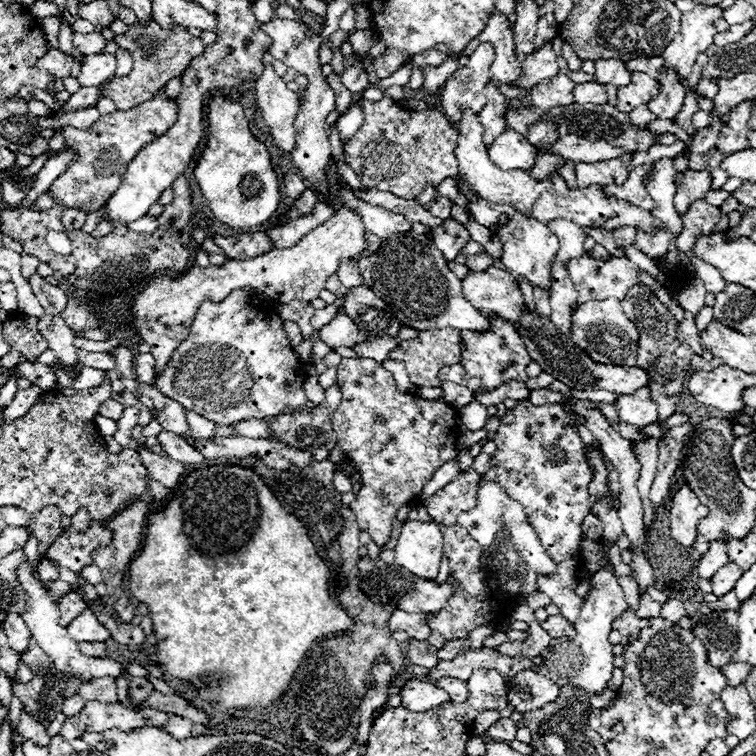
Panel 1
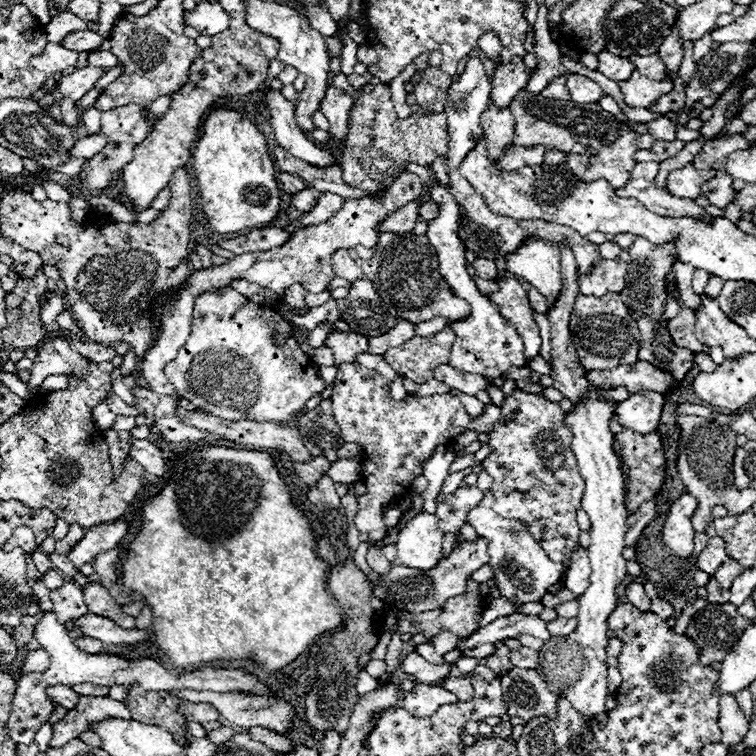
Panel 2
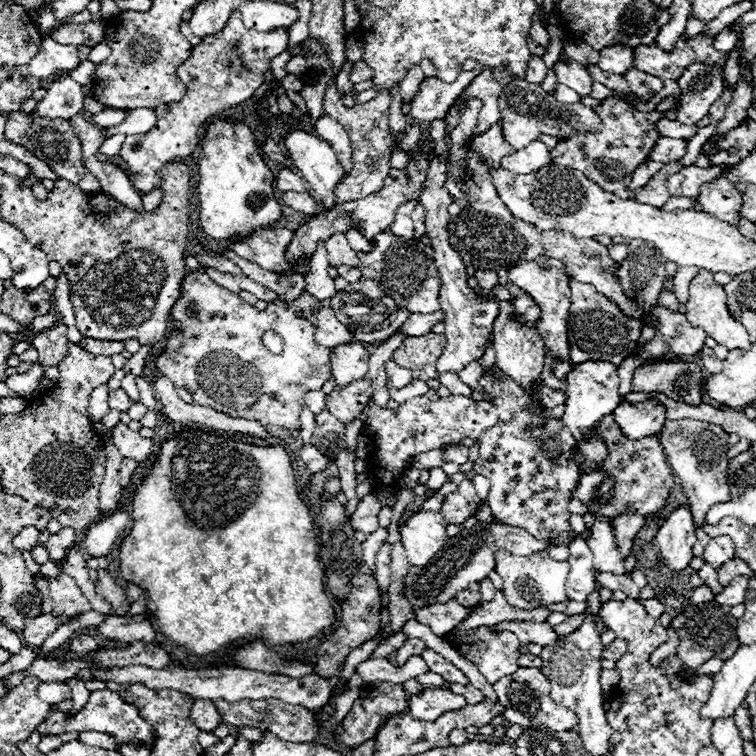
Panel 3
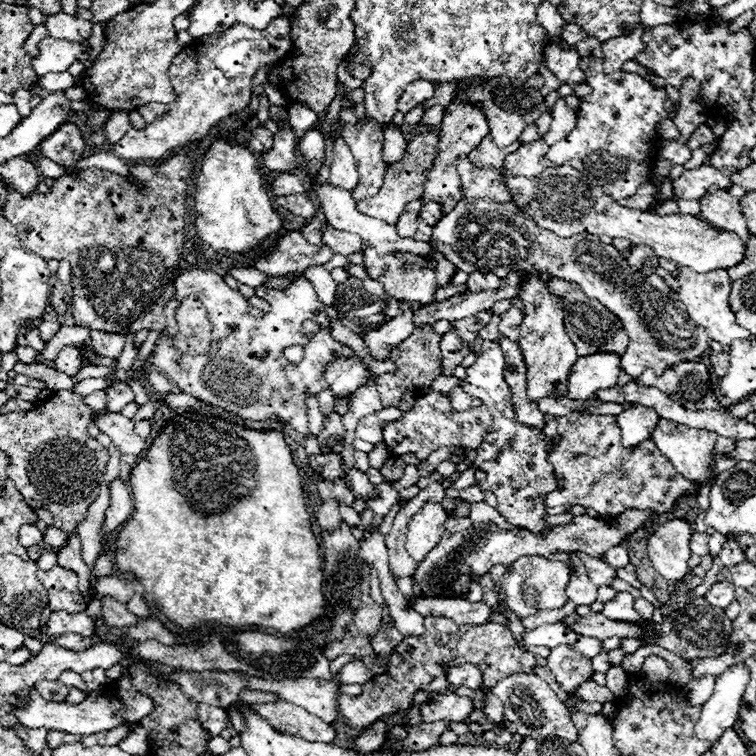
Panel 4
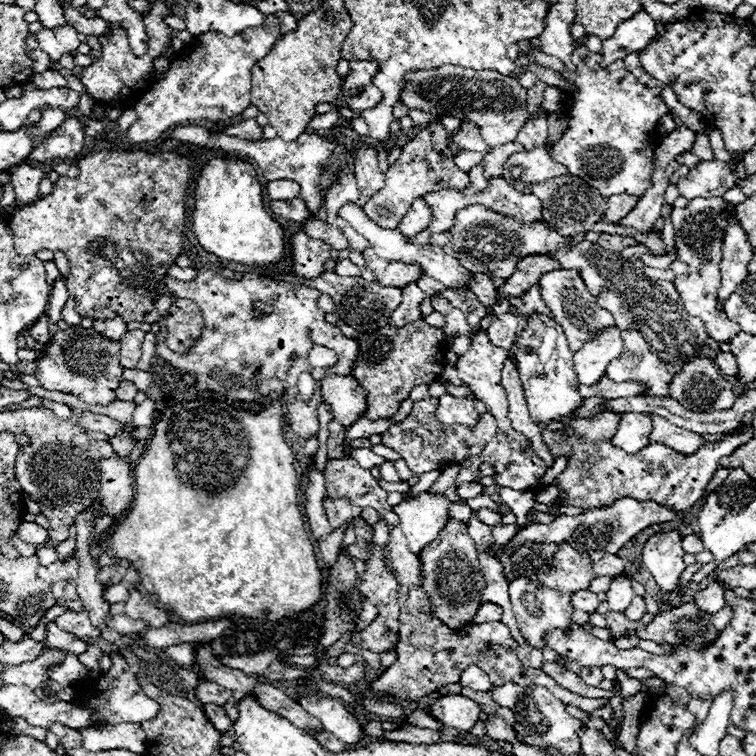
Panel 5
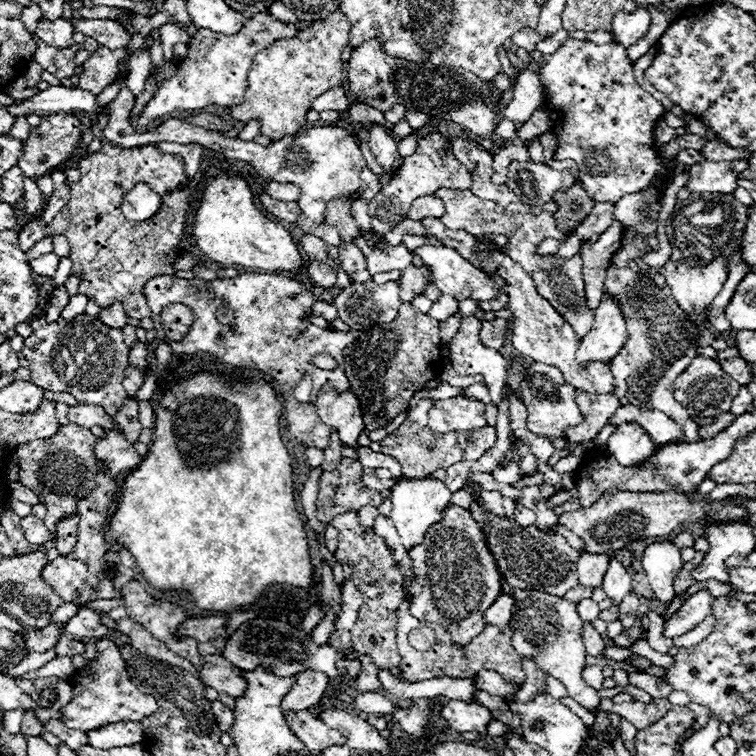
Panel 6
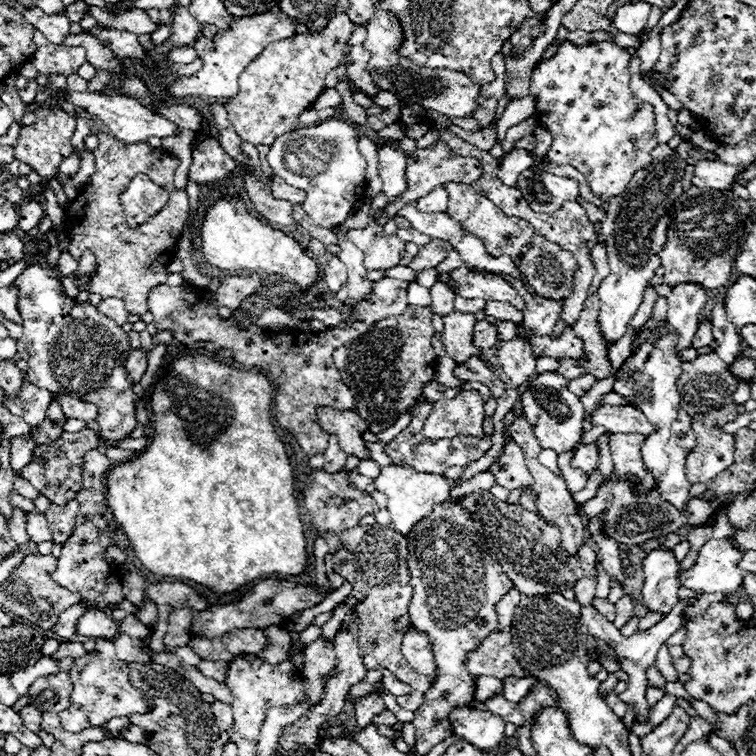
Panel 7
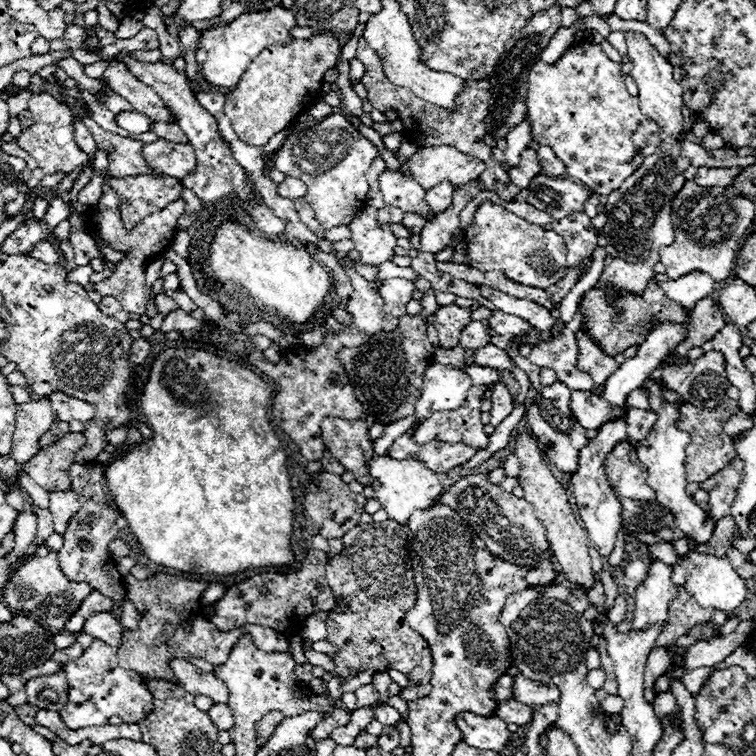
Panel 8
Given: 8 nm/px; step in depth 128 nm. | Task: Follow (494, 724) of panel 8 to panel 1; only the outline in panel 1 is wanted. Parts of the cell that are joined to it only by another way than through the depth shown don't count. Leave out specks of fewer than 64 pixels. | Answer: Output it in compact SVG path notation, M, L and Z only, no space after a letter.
M408 680L402 686L402 706L410 712L428 712L430 708L436 708L438 704L448 702L450 696L446 690L430 684L430 682L422 682L422 680Z

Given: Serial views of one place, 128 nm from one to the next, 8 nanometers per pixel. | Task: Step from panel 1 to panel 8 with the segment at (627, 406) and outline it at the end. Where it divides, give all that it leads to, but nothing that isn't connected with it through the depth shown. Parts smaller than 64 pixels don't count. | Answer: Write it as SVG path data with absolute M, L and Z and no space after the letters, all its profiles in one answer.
M628 440L610 452L604 470L616 498L630 498L638 502L652 502L656 498L654 490L646 484L648 470L638 460L636 450L628 444Z

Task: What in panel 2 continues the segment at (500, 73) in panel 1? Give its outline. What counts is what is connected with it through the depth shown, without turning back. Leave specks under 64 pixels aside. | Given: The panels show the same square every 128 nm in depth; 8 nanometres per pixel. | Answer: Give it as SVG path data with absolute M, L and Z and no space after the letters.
M490 32L490 34L486 34L486 36L482 36L478 44L480 44L480 50L484 50L484 52L486 52L486 56L488 56L488 58L492 58L492 60L500 54L500 42L496 40L496 36L494 36L492 32Z

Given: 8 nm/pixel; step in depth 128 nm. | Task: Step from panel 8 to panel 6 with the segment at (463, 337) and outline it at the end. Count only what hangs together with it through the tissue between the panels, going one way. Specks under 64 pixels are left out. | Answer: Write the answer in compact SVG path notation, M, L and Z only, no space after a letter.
M496 318L492 322L482 322L480 340L486 348L500 350L502 344L504 344L506 332L508 332L508 320L504 320L504 318Z

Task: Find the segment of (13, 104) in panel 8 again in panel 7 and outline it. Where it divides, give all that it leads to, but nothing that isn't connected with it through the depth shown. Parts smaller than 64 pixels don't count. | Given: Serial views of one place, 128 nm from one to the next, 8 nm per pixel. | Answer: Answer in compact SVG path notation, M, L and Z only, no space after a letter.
M32 78L30 82L28 82L28 86L24 88L24 90L20 90L18 94L20 94L20 100L22 100L22 104L30 104L34 98L36 98L36 94L38 94L38 90L36 90L36 80Z

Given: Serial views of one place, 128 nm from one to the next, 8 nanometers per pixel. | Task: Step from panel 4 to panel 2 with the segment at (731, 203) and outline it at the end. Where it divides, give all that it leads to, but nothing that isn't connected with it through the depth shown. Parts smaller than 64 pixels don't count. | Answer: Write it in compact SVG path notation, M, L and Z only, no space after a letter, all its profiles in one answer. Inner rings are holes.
M742 134L730 136L730 138L722 138L722 140L714 140L710 144L704 144L702 150L698 152L698 156L694 158L694 166L698 170L706 170L706 168L714 168L720 170L726 162L726 158L736 152L736 150L746 150L748 142L742 138ZM724 170L716 172L714 180L708 180L706 184L702 184L702 194L708 198L712 206L720 210L724 210L736 198L736 190L732 188L732 178Z

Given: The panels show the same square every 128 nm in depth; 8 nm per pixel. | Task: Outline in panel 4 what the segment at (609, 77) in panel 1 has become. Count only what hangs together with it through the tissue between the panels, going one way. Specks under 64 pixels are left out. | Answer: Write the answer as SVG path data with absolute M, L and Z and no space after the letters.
M638 24L632 32L626 32L618 38L606 40L602 42L602 50L604 50L604 72L616 72L622 70L622 64L630 58L634 58L638 52L642 52L646 48L646 44L642 42L646 28L642 24Z

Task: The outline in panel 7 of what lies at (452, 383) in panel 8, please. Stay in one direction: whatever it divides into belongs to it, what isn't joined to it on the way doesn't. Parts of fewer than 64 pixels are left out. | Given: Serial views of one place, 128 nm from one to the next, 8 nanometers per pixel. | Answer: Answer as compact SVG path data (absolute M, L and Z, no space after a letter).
M436 379L430 380L424 386L422 392L424 402L414 406L414 414L412 414L410 424L396 438L392 438L386 444L386 454L392 458L394 464L398 464L398 466L414 466L418 472L428 472L428 474L440 474L442 476L446 472L446 468L450 468L450 466L466 466L466 464L482 458L490 450L490 446L492 446L490 436L484 436L482 440L476 440L476 438L470 438L470 436L444 438L444 440L426 440L426 436L422 436L422 428L424 428L426 418L432 412L432 406L438 401L455 398L461 392L461 387L446 387L438 384Z

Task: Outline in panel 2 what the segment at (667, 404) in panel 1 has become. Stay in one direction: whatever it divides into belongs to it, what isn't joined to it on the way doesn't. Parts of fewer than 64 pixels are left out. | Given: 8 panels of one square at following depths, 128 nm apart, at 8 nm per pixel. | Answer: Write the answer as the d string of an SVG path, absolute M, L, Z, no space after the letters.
M636 238L636 242L628 248L630 254L630 264L628 264L628 276L626 276L626 286L622 288L620 296L622 302L626 304L628 312L634 316L640 328L640 352L638 360L650 362L656 368L662 368L666 372L672 372L676 382L680 382L688 370L694 366L694 354L686 348L678 348L672 344L672 338L666 328L666 320L662 320L662 310L666 304L666 294L664 294L664 278L670 272L674 264L674 244L664 244L664 248L658 248L656 244L650 244L648 240Z

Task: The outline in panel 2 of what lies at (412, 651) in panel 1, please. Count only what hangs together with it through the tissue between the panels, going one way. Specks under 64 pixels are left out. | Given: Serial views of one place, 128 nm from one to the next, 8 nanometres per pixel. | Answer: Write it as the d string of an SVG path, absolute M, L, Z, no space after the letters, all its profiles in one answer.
M418 644L418 646L416 646L416 652L418 652L424 660L428 660L430 664L444 664L444 658L434 652L432 644Z

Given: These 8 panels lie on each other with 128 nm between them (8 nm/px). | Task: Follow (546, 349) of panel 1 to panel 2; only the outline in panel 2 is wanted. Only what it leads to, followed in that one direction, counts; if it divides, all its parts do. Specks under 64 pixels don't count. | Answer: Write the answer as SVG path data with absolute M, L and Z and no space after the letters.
M640 360L614 370L590 370L586 372L586 378L592 386L598 388L626 386L630 394L636 394L640 390L654 390L658 394L664 394L674 384L674 376L670 372L662 372L652 364Z

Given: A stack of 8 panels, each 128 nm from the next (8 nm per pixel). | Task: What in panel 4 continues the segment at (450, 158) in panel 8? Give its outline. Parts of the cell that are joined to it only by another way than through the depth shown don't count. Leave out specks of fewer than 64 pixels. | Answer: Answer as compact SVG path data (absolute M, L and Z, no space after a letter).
M434 130L422 132L414 140L410 140L402 160L388 164L388 174L386 174L386 180L384 180L384 186L380 188L380 192L368 200L358 202L358 210L366 216L374 216L374 218L384 220L388 224L396 224L404 206L410 200L418 200L422 196L424 182L428 180L428 172L432 170L432 164L436 158L436 146L438 146L438 134Z

